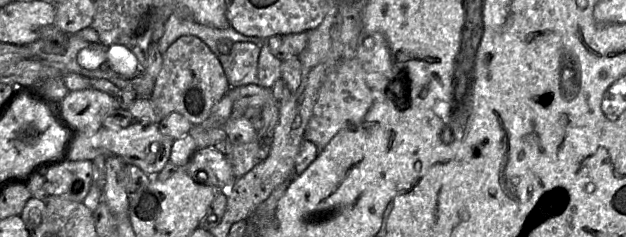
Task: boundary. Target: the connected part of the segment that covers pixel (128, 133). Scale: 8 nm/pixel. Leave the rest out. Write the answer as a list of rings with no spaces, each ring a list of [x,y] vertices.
[[[132,122],[121,129],[107,129],[101,127],[92,133],[82,133],[74,128],[72,144],[67,158],[72,161],[93,160],[98,155],[114,155],[121,158],[124,163],[139,167],[150,177],[163,169],[169,162],[169,156],[174,139],[163,133],[157,124],[141,124]]]

